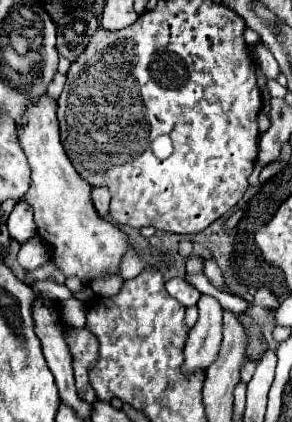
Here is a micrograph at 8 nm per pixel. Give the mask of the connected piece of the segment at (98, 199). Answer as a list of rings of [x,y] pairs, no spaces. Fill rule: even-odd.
[[[95,187],[93,189],[93,205],[101,217],[109,211],[109,201],[111,201],[111,193],[107,187]]]

